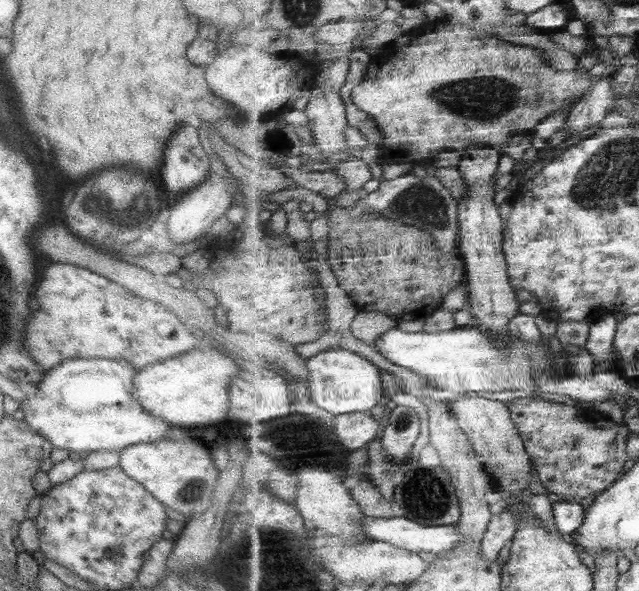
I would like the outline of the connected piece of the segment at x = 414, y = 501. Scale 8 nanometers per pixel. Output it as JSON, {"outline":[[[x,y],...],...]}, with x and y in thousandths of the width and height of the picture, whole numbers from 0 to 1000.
{"outline":[[[638,785],[632,795],[632,810],[623,819],[617,838],[617,858],[626,861],[626,875],[638,875],[651,885],[668,890],[704,890],[720,882],[721,846],[710,824],[709,810],[695,788],[667,794],[667,790],[646,790]]]}

